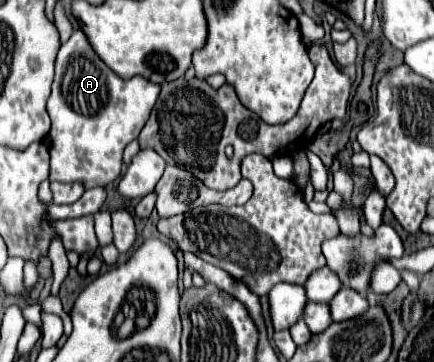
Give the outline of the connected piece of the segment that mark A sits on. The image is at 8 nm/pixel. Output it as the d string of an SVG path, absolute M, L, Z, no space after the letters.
M74 30L70 40L58 50L56 76L48 98L48 114L52 118L48 180L80 182L86 190L96 186L106 188L114 182L122 170L122 150L138 138L156 98L156 84L140 76L122 80L94 56L94 50L86 44L86 36Z

